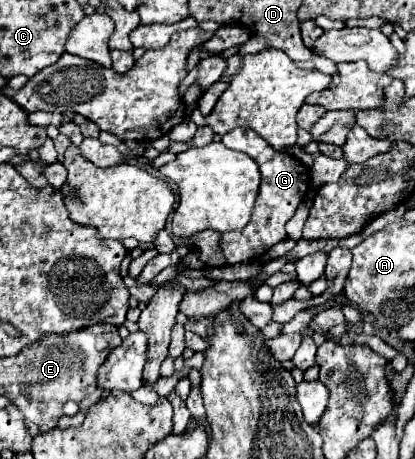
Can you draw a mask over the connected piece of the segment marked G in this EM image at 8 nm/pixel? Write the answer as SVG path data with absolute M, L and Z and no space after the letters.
M236 126L232 132L228 132L222 142L230 148L236 148L250 158L256 160L260 172L262 172L262 184L260 184L260 194L256 198L254 214L252 220L246 224L244 230L240 232L230 232L222 236L222 250L226 254L228 264L238 264L238 262L250 262L256 258L262 258L274 244L282 242L286 238L284 224L294 216L298 204L302 202L306 190L308 190L308 180L310 180L310 170L296 160L294 156L282 154L274 150L260 134L256 134L250 128Z

